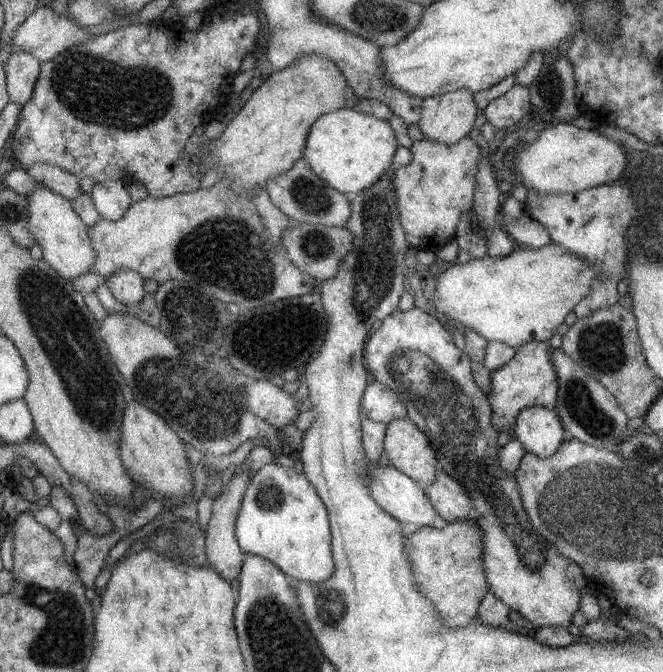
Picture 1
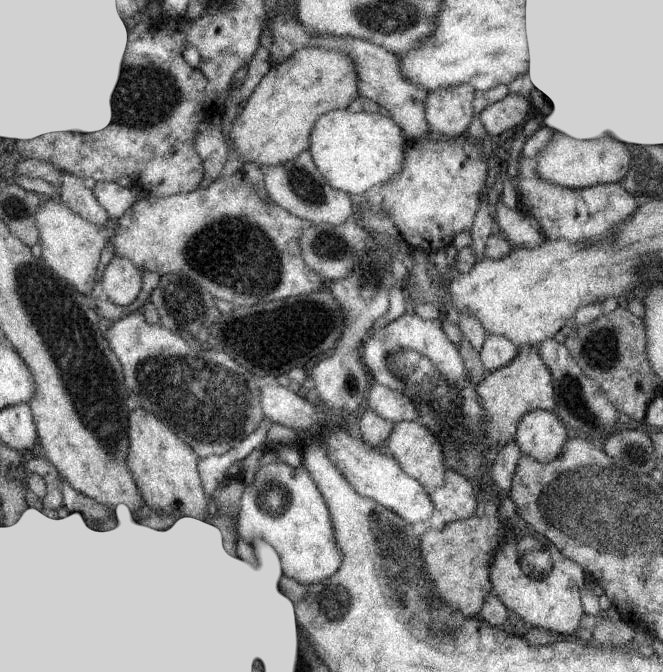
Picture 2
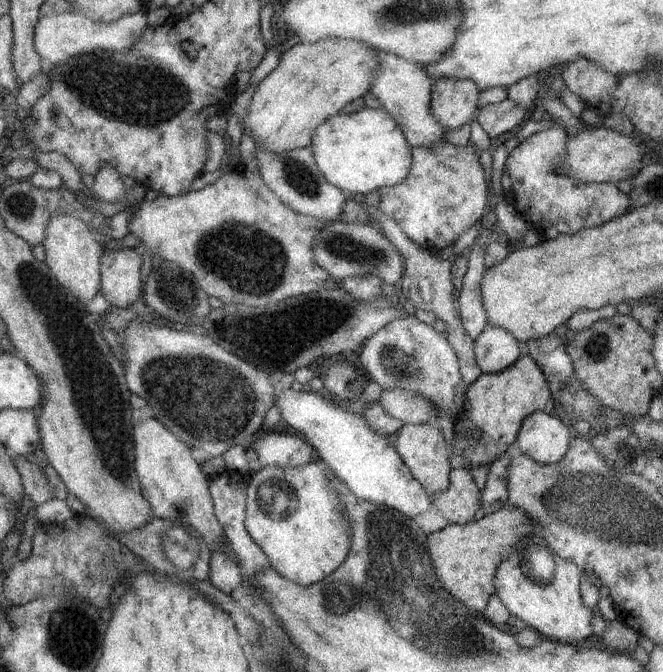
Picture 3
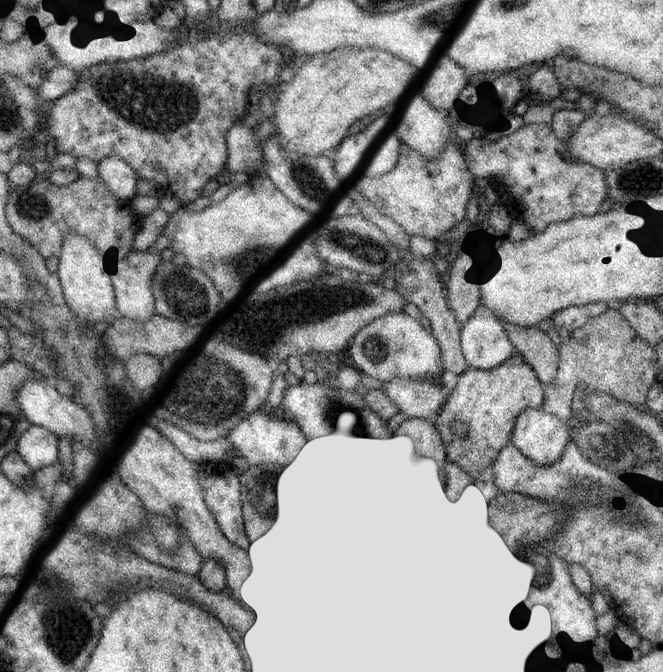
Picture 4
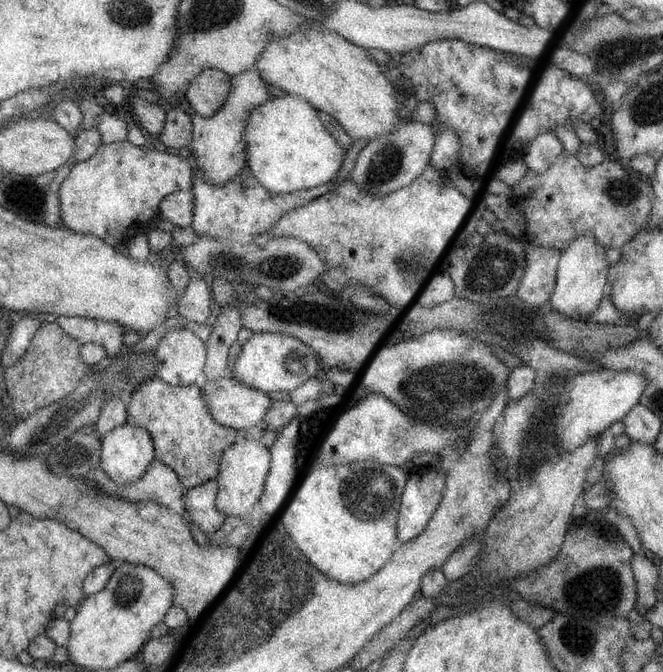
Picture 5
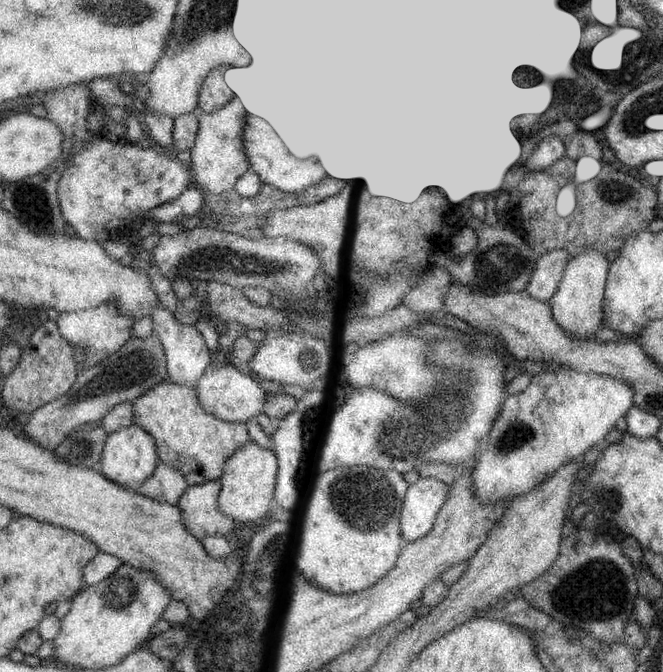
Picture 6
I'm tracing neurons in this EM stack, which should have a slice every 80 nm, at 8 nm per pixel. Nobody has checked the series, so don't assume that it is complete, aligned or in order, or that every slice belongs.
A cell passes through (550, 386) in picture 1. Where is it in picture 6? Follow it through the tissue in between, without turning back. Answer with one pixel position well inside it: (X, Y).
(187, 439)

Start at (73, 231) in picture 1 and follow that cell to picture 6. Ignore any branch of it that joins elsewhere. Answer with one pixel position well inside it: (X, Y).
(576, 306)

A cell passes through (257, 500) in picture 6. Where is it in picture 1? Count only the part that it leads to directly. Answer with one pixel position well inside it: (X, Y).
(406, 447)

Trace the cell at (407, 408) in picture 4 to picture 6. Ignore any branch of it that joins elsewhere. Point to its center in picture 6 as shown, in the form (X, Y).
(225, 392)

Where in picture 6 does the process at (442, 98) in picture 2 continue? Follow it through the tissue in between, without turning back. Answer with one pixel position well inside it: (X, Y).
(219, 88)

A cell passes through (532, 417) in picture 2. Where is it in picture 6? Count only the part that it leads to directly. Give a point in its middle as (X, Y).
(129, 454)

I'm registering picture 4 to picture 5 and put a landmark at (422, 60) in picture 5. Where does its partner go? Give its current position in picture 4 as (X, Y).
(264, 63)

